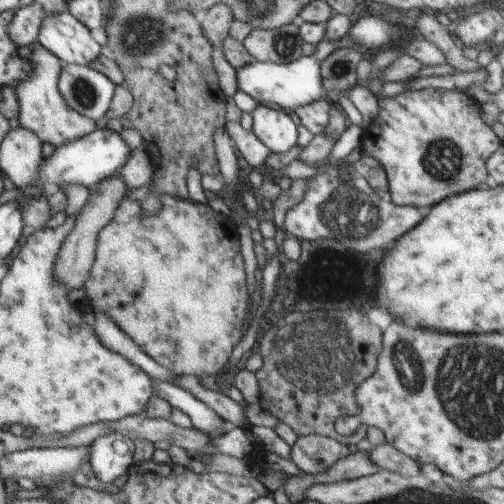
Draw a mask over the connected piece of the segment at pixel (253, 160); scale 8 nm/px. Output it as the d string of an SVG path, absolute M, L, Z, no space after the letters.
M228 94L224 95L225 104L225 130L229 137L233 140L236 151L240 152L240 156L246 160L253 169L260 170L266 166L268 155L271 150L264 146L261 140L251 130L244 130L240 125L240 117L242 113L234 101L232 101Z

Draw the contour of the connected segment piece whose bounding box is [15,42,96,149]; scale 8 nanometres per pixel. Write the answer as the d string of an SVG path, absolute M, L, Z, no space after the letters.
M38 42L28 58L33 62L33 73L16 88L17 99L19 100L19 117L17 118L20 127L32 131L40 142L48 142L55 148L64 146L64 143L84 138L87 134L96 130L96 121L83 117L75 110L72 110L62 98L57 87L57 80L62 70L62 62L49 50L46 50Z

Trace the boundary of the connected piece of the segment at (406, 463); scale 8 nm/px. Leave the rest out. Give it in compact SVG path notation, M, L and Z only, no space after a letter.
M386 442L373 447L368 454L369 459L380 469L398 472L408 477L418 476L421 473L420 464Z

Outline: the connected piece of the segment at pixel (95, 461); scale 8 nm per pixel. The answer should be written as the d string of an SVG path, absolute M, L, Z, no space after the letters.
M120 433L98 437L89 445L93 472L106 484L119 484L132 466L135 442Z

